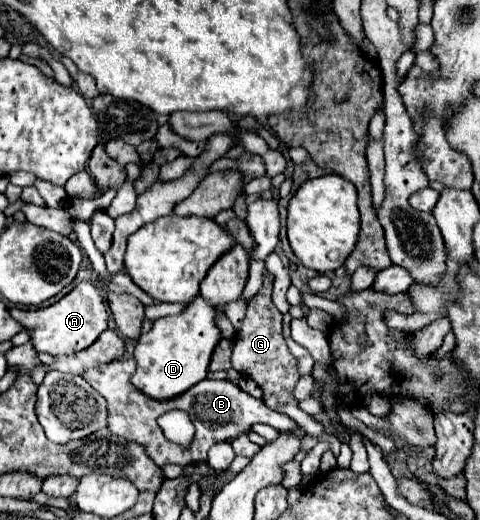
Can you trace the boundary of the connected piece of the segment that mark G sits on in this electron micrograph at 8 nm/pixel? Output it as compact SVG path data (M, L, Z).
M266 274L264 286L260 292L250 300L246 318L242 322L240 332L234 336L234 350L232 350L232 368L238 370L240 374L256 380L262 390L264 390L264 402L280 412L290 416L298 428L306 430L306 434L311 436L321 436L326 432L325 426L317 422L308 412L304 412L294 398L294 386L300 380L300 370L298 370L298 360L290 354L286 340L282 336L282 312L272 304L270 298L272 292L272 276Z

